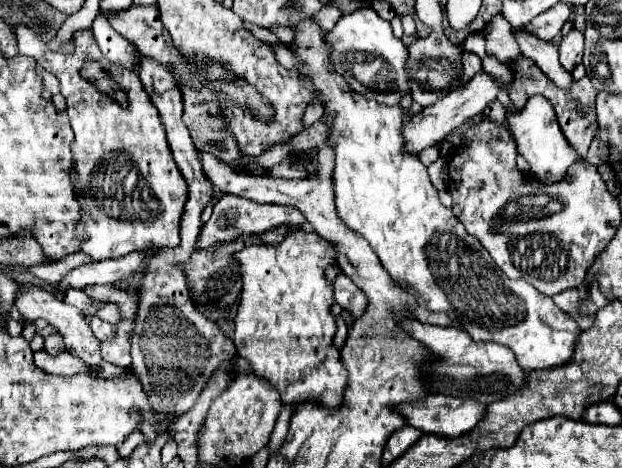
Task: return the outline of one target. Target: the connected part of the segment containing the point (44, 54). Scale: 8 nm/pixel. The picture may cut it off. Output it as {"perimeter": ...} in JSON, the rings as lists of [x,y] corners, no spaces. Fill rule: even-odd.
{"perimeter":[[[18,26],[16,28],[16,40],[18,40],[18,48],[22,56],[32,56],[38,66],[42,66],[44,70],[48,70],[50,74],[54,74],[60,82],[60,92],[66,98],[66,112],[70,116],[70,124],[72,130],[76,134],[76,140],[72,144],[72,154],[76,160],[76,168],[74,168],[74,186],[78,192],[78,202],[82,206],[82,234],[86,234],[86,242],[82,244],[82,252],[92,256],[94,260],[106,260],[106,258],[118,258],[124,254],[130,254],[134,250],[144,250],[144,248],[174,248],[180,242],[180,218],[182,218],[182,210],[188,198],[188,186],[186,180],[182,178],[168,142],[166,142],[166,132],[164,126],[158,118],[158,110],[152,106],[146,90],[142,90],[142,82],[138,82],[138,76],[134,72],[124,70],[118,64],[110,64],[104,58],[104,68],[112,70],[114,80],[118,82],[118,86],[122,86],[124,90],[128,90],[130,96],[130,108],[124,110],[122,106],[118,106],[114,100],[110,100],[108,94],[102,94],[98,88],[94,88],[94,84],[86,82],[78,70],[84,64],[84,58],[102,58],[102,52],[92,36],[90,30],[82,30],[74,34],[74,44],[76,44],[76,52],[66,56],[60,52],[50,52],[48,46],[44,44],[44,40],[30,30],[28,26]],[[82,178],[86,178],[86,186],[82,186]],[[110,178],[122,178],[122,192],[118,188],[112,186]],[[80,188],[98,188],[94,196],[90,194],[80,194]]]}

